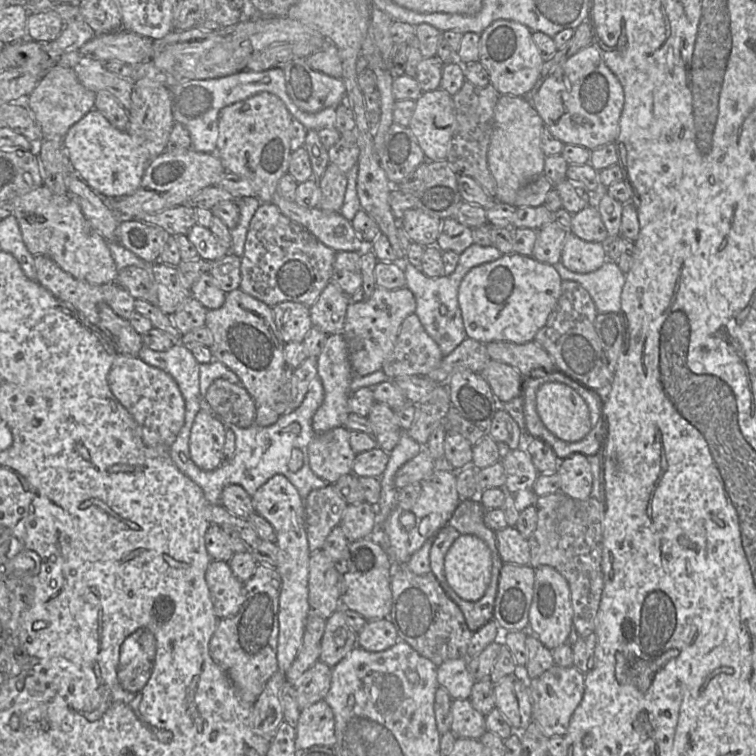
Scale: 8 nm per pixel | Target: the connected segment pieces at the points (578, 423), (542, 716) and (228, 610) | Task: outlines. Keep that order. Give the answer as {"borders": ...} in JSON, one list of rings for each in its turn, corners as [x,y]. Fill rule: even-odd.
{"borders":[[[[550,382],[540,386],[536,406],[545,427],[560,440],[578,442],[591,431],[586,403],[564,383]]],[[[553,666],[538,678],[528,681],[528,686],[533,722],[537,723],[542,732],[549,738],[565,736],[571,717],[584,695],[585,674],[574,666]]],[[[212,560],[205,579],[218,619],[234,616],[243,602],[243,583],[225,561]]]]}

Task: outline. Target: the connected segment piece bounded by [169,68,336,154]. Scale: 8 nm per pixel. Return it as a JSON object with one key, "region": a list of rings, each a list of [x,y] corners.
{"region":[[[272,68],[261,72],[243,70],[218,78],[183,80],[178,81],[169,89],[172,96],[173,119],[182,124],[189,132],[191,148],[198,152],[215,154],[219,135],[219,114],[224,107],[261,92],[269,92],[277,96],[285,104],[292,117],[302,123],[307,130],[318,131],[322,128],[335,127],[335,108],[327,108],[317,113],[307,113],[294,104],[287,93],[285,76],[281,68]]]}

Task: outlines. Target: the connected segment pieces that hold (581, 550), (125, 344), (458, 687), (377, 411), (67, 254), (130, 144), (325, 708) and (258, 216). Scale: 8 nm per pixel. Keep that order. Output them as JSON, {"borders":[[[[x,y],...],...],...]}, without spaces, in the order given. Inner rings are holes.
{"borders":[[[[561,492],[538,497],[534,505],[538,513],[537,527],[528,539],[530,566],[550,566],[568,582],[573,608],[573,628],[579,635],[594,632],[604,577],[602,571],[602,532],[604,507],[592,497],[575,500]]],[[[106,302],[98,304],[97,329],[117,354],[136,357],[143,347],[142,338],[127,319],[118,316]]],[[[449,660],[438,666],[437,680],[453,699],[470,698],[475,683],[467,669],[467,660]]],[[[375,402],[367,419],[373,428],[373,437],[378,447],[390,453],[398,444],[403,432],[396,423],[395,412],[387,405]]],[[[41,185],[6,203],[18,222],[25,246],[33,256],[46,256],[74,278],[93,285],[116,282],[118,271],[107,241],[92,228],[75,201],[66,195],[54,196]]],[[[93,109],[75,123],[62,138],[62,146],[73,171],[106,200],[133,193],[139,187],[150,156],[129,133],[115,128],[99,111]]],[[[325,700],[301,709],[295,729],[297,750],[316,745],[332,748],[336,742],[334,715]]],[[[261,203],[250,221],[240,257],[239,289],[270,307],[282,302],[297,302],[311,307],[332,281],[335,255],[334,250],[285,217],[275,205]]]]}

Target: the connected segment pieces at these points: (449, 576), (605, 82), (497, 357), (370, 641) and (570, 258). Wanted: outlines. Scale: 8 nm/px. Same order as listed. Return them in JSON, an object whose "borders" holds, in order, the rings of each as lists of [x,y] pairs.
{"borders":[[[[461,535],[445,556],[444,571],[448,584],[461,599],[476,602],[491,582],[491,551],[476,536]]],[[[595,45],[570,57],[549,75],[531,101],[545,129],[564,145],[579,145],[592,151],[615,143],[620,132],[624,89],[602,60]]],[[[490,342],[486,349],[491,360],[507,364],[518,372],[528,372],[536,366],[556,366],[552,357],[535,342]]],[[[388,619],[367,621],[357,633],[357,646],[369,652],[385,651],[398,642],[397,631]]],[[[568,233],[563,245],[561,260],[568,270],[585,274],[596,271],[607,260],[602,243],[587,242]]]]}

